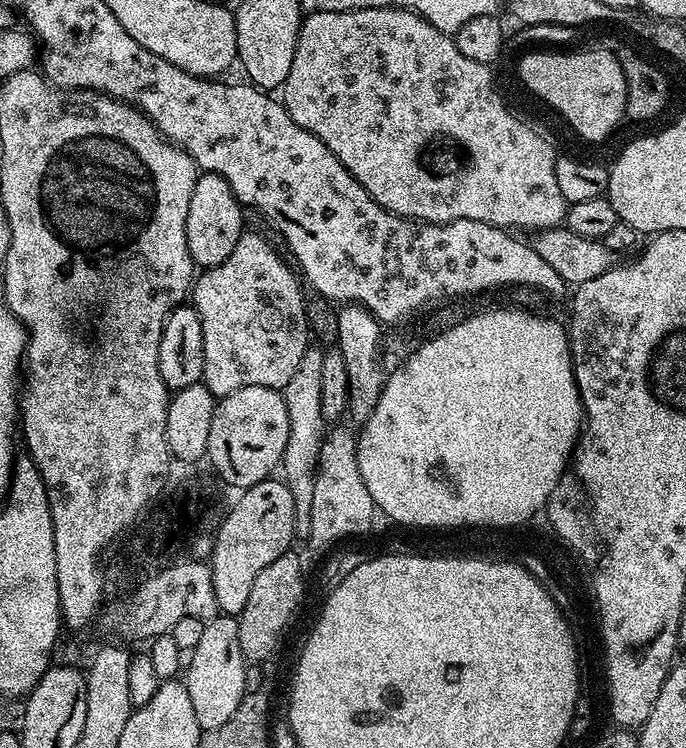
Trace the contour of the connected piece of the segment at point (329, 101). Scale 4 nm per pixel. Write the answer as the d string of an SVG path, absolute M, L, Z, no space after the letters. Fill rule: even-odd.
M354 8L351 12L325 12L323 10L312 10L312 13L303 17L300 25L300 37L296 43L294 50L294 62L290 62L290 74L286 78L282 89L282 103L284 108L290 114L290 118L294 118L294 122L298 122L298 126L302 130L306 130L310 134L314 134L320 141L322 141L329 150L334 154L334 158L338 158L338 162L342 162L344 169L351 174L358 183L365 188L373 196L380 205L387 210L387 212L395 212L396 215L405 217L409 220L423 222L425 224L449 224L455 220L477 220L478 222L486 222L493 224L495 228L502 228L505 230L516 230L512 228L532 228L531 230L545 230L555 228L563 225L566 220L566 201L562 190L558 190L558 174L556 173L556 162L558 153L548 145L548 140L544 136L539 136L534 129L528 124L523 124L510 109L504 105L504 100L500 97L500 92L496 89L496 84L492 81L493 69L486 64L479 64L470 58L466 58L466 54L462 54L462 50L458 50L455 39L449 33L438 30L428 20L424 20L417 12L409 12L406 8ZM416 164L420 168L424 168L424 172L428 176L433 176L436 179L436 188L440 191L440 196L416 196ZM455 184L477 184L476 192L480 196L455 196L452 193L452 187Z

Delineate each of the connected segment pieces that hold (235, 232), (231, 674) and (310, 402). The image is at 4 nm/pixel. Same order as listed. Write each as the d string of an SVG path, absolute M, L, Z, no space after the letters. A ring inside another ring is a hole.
M212 172L197 175L196 185L190 198L190 210L186 214L186 242L188 253L192 255L193 265L197 269L207 270L218 267L234 254L240 237L245 235L244 212L232 187L220 176Z
M217 615L216 619L207 621L202 630L202 638L198 646L186 660L186 687L190 694L190 706L194 706L194 718L198 726L209 732L226 722L238 710L244 690L244 669L246 661L242 654L242 646L238 642L239 619L235 616Z
M309 346L304 351L300 368L294 370L294 378L290 378L290 382L282 389L286 412L290 418L290 438L286 440L286 450L282 461L282 479L287 484L290 494L294 494L296 540L300 542L307 541L311 534L311 511L317 464L326 433L326 421L322 414L321 401L323 356L324 352L321 349Z

